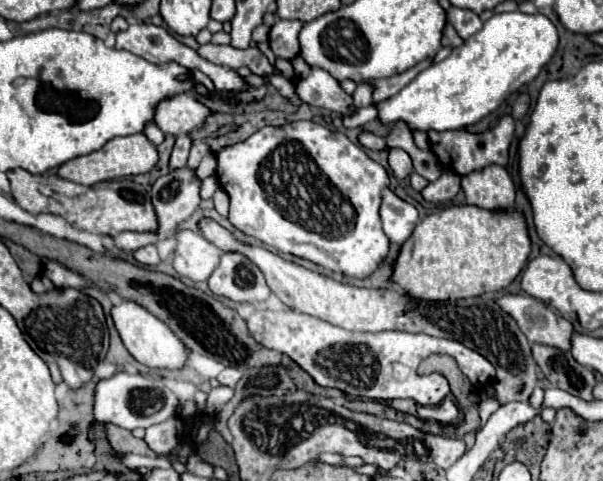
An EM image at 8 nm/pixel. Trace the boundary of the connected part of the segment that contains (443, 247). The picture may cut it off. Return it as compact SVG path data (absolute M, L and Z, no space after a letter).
M453 205L427 215L401 245L393 261L391 283L421 301L455 301L507 287L523 269L531 251L521 213L487 211L473 205Z

